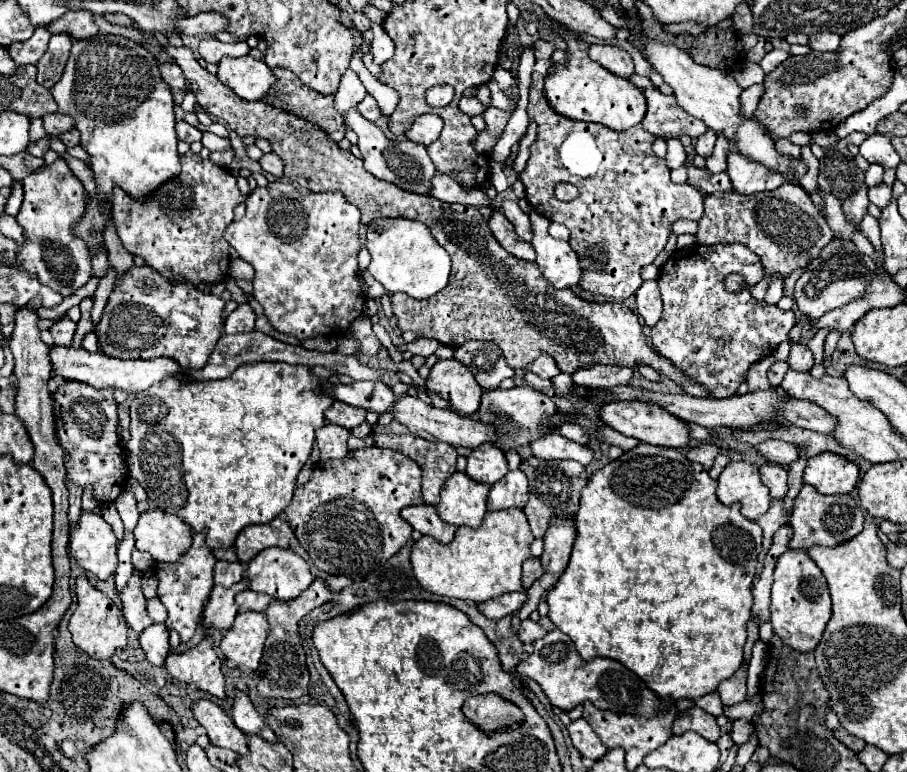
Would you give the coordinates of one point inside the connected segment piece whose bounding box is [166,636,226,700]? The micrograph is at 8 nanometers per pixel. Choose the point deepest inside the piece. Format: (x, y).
(200, 666)

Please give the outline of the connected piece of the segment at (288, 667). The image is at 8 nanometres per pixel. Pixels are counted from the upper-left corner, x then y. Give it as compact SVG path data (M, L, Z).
M316 578L298 598L288 600L288 602L280 602L280 600L272 600L268 610L266 610L266 618L270 624L268 630L268 638L266 638L266 648L264 648L264 656L260 662L260 682L258 682L258 694L264 698L300 698L308 692L310 686L310 674L306 668L306 654L298 636L298 622L302 616L306 616L310 610L314 610L316 606L330 602L332 594L326 588L324 580Z

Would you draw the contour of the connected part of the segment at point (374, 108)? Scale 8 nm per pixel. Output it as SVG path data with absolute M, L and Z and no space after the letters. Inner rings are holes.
M366 96L366 98L358 104L358 110L360 110L360 114L362 114L364 118L368 118L368 120L372 120L372 122L376 122L376 120L382 118L382 110L378 108L378 102L374 100L374 96Z

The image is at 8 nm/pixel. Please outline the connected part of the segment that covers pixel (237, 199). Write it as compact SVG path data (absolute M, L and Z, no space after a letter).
M194 152L180 156L182 172L164 182L146 198L132 198L120 186L112 198L112 220L122 246L142 256L148 266L158 270L168 280L186 278L192 284L216 284L228 276L228 242L224 240L226 226L234 220L236 204L244 202L236 178L216 166L212 160L204 160Z

